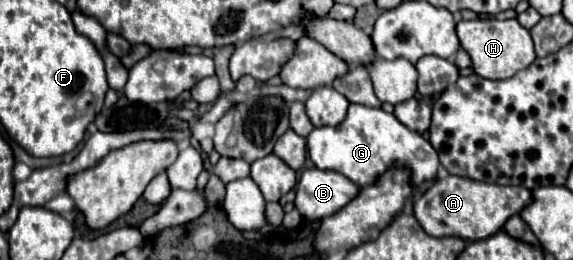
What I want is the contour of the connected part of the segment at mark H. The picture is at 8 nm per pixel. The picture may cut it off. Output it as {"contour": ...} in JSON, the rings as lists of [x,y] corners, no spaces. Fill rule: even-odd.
{"contour":[[[473,19],[473,21],[459,21],[457,35],[461,39],[461,47],[469,53],[473,61],[473,69],[477,75],[485,79],[509,79],[517,71],[529,67],[535,61],[533,41],[525,27],[519,25],[517,19]]]}

